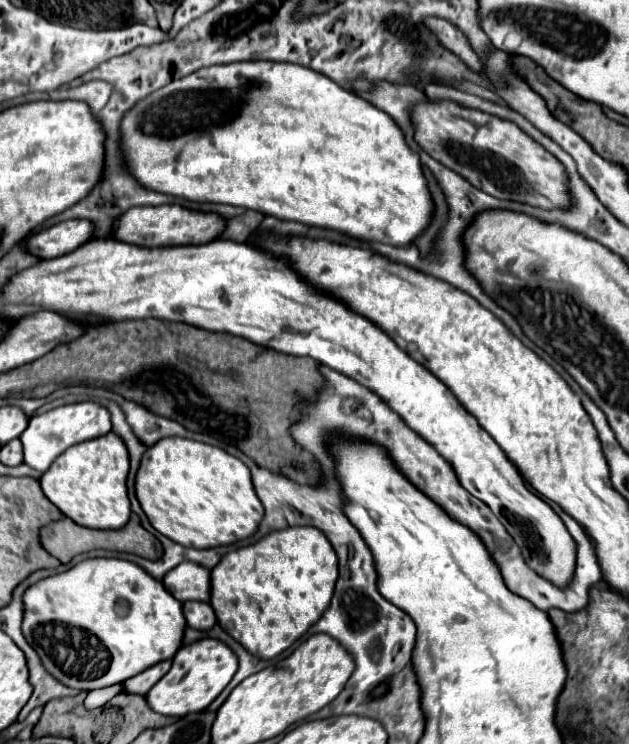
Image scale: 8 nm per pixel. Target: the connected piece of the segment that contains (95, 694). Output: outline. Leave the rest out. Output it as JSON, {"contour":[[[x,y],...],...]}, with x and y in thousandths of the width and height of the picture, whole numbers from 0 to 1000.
{"contour":[[[192,919],[173,922],[173,925],[161,925],[161,927],[145,927],[135,938],[135,952],[151,954],[151,952],[164,952],[164,946],[170,946],[176,941],[176,935],[186,935],[196,927]]]}

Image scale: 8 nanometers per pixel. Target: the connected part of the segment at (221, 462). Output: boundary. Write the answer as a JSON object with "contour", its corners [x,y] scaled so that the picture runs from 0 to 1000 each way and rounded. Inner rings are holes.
{"contour":[[[288,586],[256,589],[234,602],[218,632],[215,661],[240,707],[297,737],[370,731],[399,720],[418,696],[396,629],[345,599]]]}

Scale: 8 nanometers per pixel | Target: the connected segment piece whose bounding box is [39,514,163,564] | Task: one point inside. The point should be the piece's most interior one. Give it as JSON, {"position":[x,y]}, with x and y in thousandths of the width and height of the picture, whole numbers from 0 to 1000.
{"position":[100,724]}

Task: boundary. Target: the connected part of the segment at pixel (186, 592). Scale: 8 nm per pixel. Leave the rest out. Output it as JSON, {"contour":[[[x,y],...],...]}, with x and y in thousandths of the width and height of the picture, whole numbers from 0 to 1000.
{"contour":[[[288,755],[259,777],[259,788],[285,809],[297,809],[297,806],[332,809],[332,796],[335,796],[332,766],[310,755]]]}

